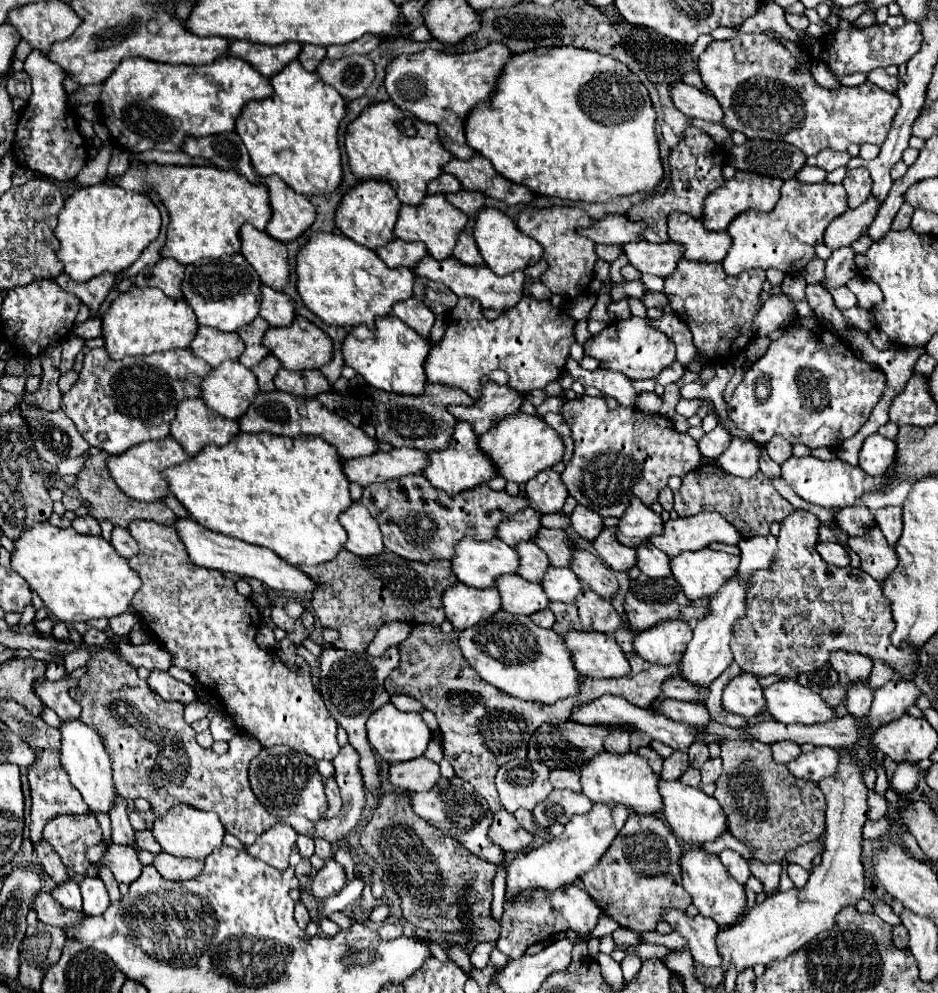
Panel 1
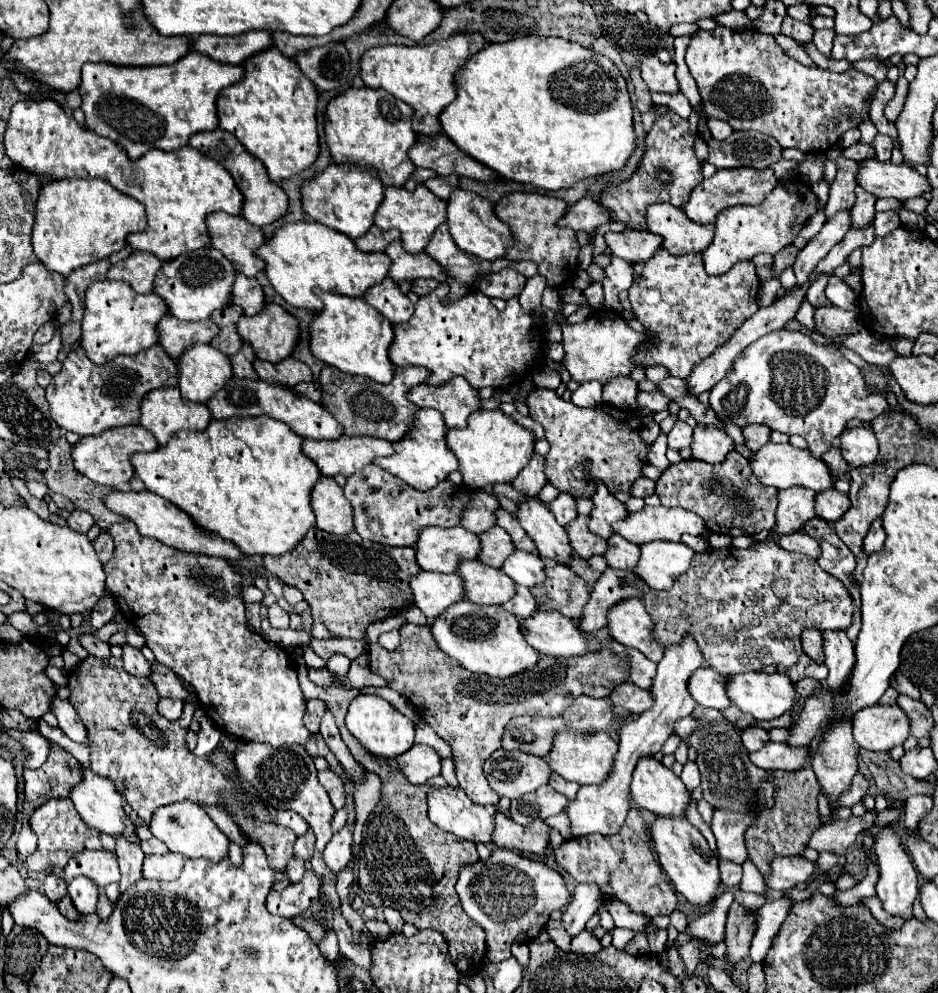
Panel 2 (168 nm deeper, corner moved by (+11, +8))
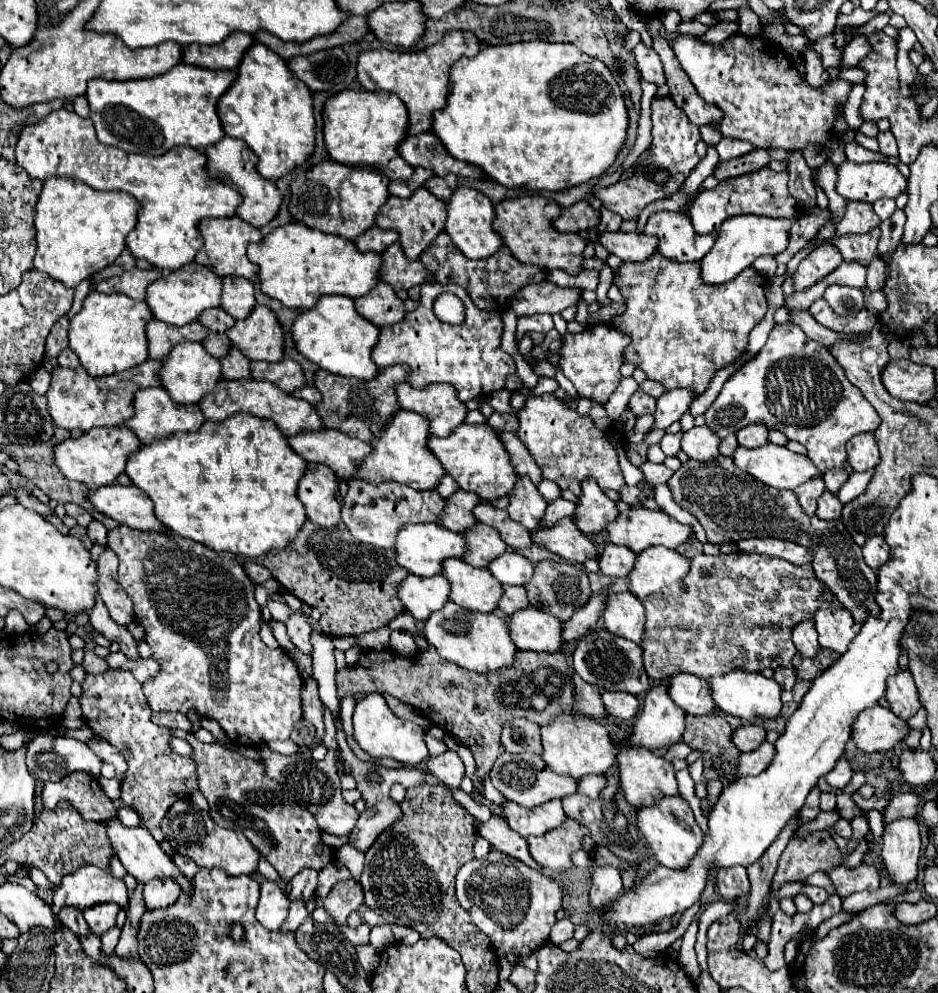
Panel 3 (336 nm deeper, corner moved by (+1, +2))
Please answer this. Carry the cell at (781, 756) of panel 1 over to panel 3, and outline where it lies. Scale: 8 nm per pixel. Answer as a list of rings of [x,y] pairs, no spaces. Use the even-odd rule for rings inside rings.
[[[751,724],[733,730],[733,736],[731,736],[731,742],[733,742],[741,752],[755,750],[763,740],[765,740],[765,730],[763,730],[761,726],[751,726]]]

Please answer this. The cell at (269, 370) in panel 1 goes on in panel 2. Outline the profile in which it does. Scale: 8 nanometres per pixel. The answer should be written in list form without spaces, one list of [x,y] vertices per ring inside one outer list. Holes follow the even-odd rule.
[[[243,344],[243,348],[231,356],[231,364],[233,364],[233,374],[237,378],[259,378],[255,368],[253,368],[253,362],[257,360],[251,344]]]

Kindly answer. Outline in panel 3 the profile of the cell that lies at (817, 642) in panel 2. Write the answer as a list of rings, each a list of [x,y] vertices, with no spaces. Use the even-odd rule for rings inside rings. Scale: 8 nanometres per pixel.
[[[813,620],[799,622],[793,628],[793,644],[807,658],[813,658],[813,654],[817,654],[817,650],[821,650],[821,646],[817,642],[817,630],[813,626]]]

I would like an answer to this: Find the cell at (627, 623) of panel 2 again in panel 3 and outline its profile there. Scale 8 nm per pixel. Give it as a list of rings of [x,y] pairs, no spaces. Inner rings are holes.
[[[609,592],[603,610],[603,626],[617,636],[641,644],[641,634],[645,630],[645,608],[629,592]]]

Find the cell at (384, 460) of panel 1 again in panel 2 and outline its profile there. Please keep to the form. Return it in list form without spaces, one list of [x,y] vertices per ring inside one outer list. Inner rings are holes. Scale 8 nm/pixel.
[[[341,436],[339,442],[325,440],[305,440],[303,452],[319,466],[323,476],[351,476],[373,464],[379,456],[391,456],[393,442],[365,436]]]

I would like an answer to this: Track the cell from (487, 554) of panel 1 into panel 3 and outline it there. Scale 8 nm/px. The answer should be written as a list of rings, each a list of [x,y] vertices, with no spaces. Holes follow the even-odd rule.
[[[429,522],[429,524],[405,524],[401,526],[395,542],[395,554],[399,566],[403,566],[407,572],[417,576],[435,576],[441,572],[441,562],[445,558],[461,558],[465,554],[465,542],[463,536],[451,530],[445,530],[445,526]]]

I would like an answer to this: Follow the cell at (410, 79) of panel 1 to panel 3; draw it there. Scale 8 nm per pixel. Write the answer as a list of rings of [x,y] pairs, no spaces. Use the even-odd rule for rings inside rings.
[[[451,30],[445,32],[445,42],[437,42],[433,44],[433,48],[425,48],[425,50],[417,50],[417,52],[391,52],[391,50],[367,50],[361,52],[357,58],[357,80],[365,90],[387,90],[397,94],[403,104],[407,106],[409,112],[409,126],[407,126],[407,134],[415,136],[421,132],[431,130],[431,116],[435,110],[441,110],[447,98],[447,82],[449,82],[449,68],[453,66],[453,62],[457,62],[457,58],[461,56],[475,56],[481,50],[481,42],[475,38],[473,32],[461,32],[461,30]]]

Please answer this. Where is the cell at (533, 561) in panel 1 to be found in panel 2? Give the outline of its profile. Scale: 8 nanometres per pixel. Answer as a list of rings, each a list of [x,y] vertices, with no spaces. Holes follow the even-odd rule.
[[[495,526],[495,528],[479,534],[479,540],[481,540],[479,560],[493,568],[503,568],[503,562],[515,550],[511,536],[501,526]]]

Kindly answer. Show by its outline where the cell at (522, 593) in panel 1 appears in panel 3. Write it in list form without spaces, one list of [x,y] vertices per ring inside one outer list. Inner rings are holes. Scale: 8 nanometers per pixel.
[[[459,558],[441,562],[443,576],[449,580],[449,600],[465,606],[465,610],[493,612],[497,608],[503,586],[489,576],[487,568],[475,568]]]

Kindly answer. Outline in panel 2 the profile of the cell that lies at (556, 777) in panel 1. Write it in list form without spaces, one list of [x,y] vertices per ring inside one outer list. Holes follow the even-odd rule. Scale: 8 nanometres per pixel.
[[[551,772],[551,778],[549,778],[549,786],[553,786],[557,792],[565,794],[569,800],[573,800],[573,798],[575,798],[575,792],[579,790],[579,784],[575,784],[575,782],[569,782],[569,780],[561,778],[557,772]]]

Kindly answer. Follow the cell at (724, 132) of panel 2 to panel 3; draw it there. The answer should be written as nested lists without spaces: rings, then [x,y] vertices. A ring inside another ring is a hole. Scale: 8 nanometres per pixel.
[[[723,138],[717,146],[717,154],[719,154],[719,160],[731,160],[731,158],[739,158],[739,156],[745,156],[749,152],[753,152],[755,146],[751,146],[749,142],[743,142],[743,140],[735,140],[735,138]]]

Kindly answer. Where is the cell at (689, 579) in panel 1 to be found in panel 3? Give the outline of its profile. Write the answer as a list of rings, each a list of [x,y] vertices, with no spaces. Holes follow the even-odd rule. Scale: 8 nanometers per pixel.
[[[653,546],[637,554],[633,570],[629,572],[629,592],[639,600],[679,582],[689,572],[689,560],[675,550]]]

